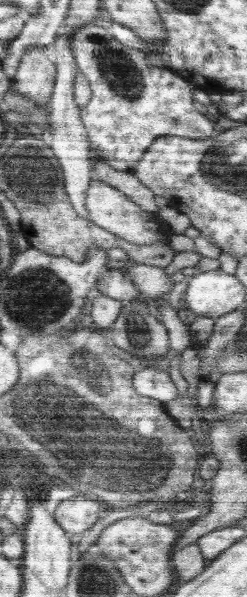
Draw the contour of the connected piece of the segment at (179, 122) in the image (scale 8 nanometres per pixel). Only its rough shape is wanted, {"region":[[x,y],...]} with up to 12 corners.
{"region":[[104,27],[70,40],[89,148],[132,171],[158,137],[214,137],[190,84]]}

